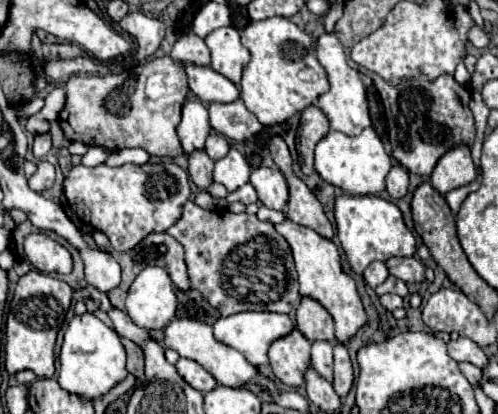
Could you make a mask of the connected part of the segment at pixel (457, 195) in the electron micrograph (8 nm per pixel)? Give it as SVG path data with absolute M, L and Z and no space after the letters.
M478 168L478 178L476 178L474 182L470 182L470 184L468 184L468 186L464 186L464 188L458 188L458 190L452 190L452 192L448 192L448 194L446 194L446 202L450 204L450 208L452 208L452 212L454 212L454 214L460 210L462 202L464 202L472 192L476 192L476 190L480 188L481 182L482 172L480 172L480 168Z

